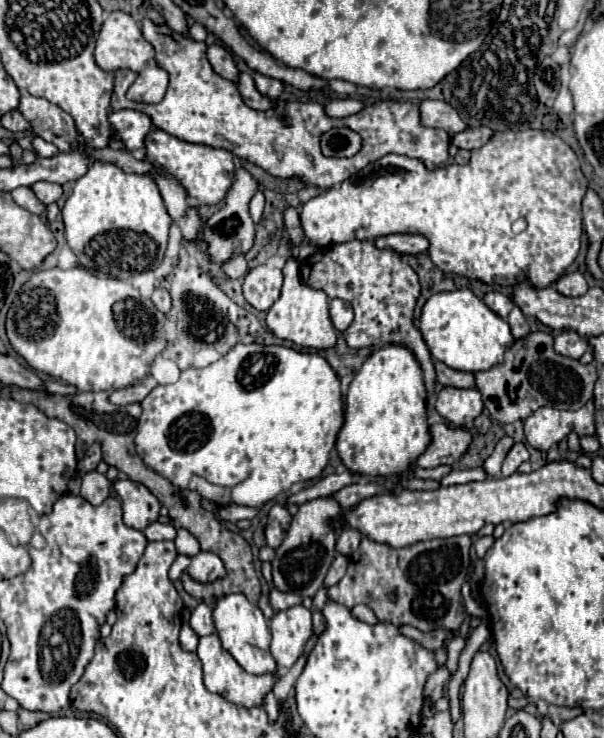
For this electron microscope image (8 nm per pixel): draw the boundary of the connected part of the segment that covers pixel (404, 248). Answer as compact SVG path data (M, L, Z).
M388 234L388 236L380 236L374 240L374 246L378 250L390 248L398 254L422 254L428 250L428 242L422 236L416 234Z

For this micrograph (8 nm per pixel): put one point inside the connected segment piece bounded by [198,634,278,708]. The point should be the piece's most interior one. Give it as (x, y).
(223, 675)

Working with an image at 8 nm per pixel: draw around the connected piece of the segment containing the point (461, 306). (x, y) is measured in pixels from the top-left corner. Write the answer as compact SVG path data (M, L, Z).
M468 288L432 294L422 308L418 330L436 360L462 372L488 370L502 362L504 352L510 348L510 342L514 342L508 322L492 312Z

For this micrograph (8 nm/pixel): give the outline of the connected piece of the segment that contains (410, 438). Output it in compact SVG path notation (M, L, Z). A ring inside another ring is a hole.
M406 346L378 348L356 372L346 396L346 420L336 438L336 450L352 474L372 478L408 478L416 458L430 444L426 388L418 360Z

